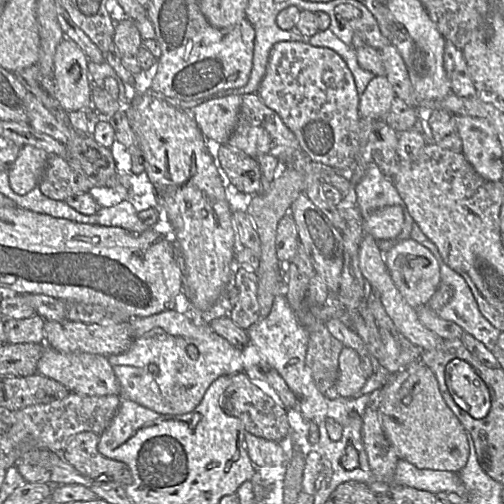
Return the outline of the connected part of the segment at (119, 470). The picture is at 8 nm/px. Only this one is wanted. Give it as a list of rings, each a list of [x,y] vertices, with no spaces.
[[[90,431],[76,434],[61,452],[63,458],[93,481],[114,482],[124,487],[130,485],[132,474],[129,467],[99,453],[99,435]]]

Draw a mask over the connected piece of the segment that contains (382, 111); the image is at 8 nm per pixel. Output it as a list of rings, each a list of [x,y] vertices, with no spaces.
[[[384,75],[375,76],[360,95],[359,116],[367,120],[382,120],[395,99],[395,92]]]

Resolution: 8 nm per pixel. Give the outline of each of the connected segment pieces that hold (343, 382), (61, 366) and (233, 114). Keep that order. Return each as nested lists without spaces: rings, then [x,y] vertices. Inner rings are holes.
[[[344,347],[339,355],[339,372],[334,385],[338,396],[353,396],[361,390],[366,381],[358,352]]]
[[[46,346],[37,364],[37,372],[63,384],[70,393],[88,396],[120,395],[119,382],[108,357],[83,352],[64,353]]]
[[[241,96],[213,97],[191,110],[191,116],[208,142],[225,144],[232,134],[241,106]]]

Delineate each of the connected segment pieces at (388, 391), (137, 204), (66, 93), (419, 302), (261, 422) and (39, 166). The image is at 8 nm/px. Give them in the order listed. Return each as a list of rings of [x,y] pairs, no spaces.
[[[412,364],[389,377],[382,388],[378,406],[380,423],[398,459],[405,460],[420,469],[459,473],[469,457],[468,433],[445,403],[434,373],[424,364]]]
[[[114,141],[110,147],[117,174],[106,186],[93,187],[88,193],[100,207],[111,207],[122,201],[129,201],[137,212],[148,208],[157,209],[159,202],[153,184],[146,172],[132,172],[132,157],[128,149]]]
[[[63,37],[54,55],[54,94],[67,111],[87,111],[91,106],[89,59],[72,40]]]
[[[412,239],[398,242],[384,253],[391,279],[406,302],[413,308],[425,305],[441,282],[440,263],[425,246]]]
[[[238,372],[230,376],[230,384],[221,394],[219,405],[226,414],[240,419],[246,432],[257,437],[279,442],[290,432],[288,410],[281,404],[274,391],[267,385],[263,388],[256,385],[245,372]]]
[[[31,145],[20,148],[14,163],[7,169],[10,188],[16,194],[26,194],[34,189],[50,155]]]

